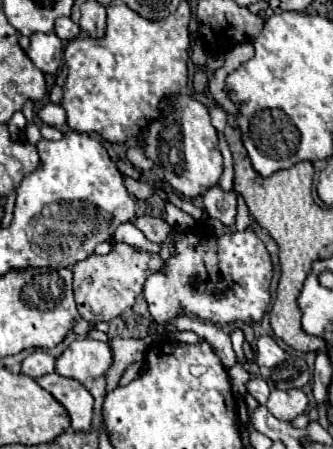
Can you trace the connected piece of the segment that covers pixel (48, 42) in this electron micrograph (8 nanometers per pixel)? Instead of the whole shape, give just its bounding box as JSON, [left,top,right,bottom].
[26,34,62,74]

